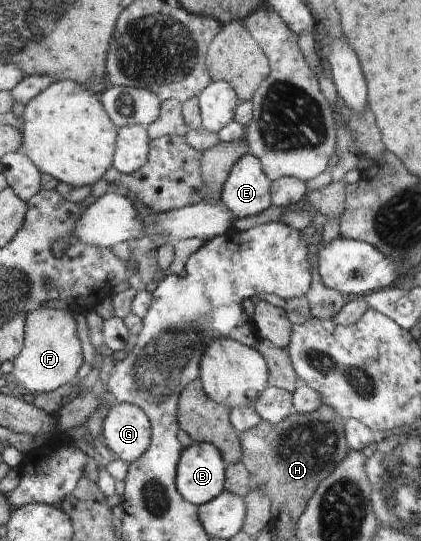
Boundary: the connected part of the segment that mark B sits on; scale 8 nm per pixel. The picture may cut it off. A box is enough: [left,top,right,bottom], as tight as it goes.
[176,442,227,507]

